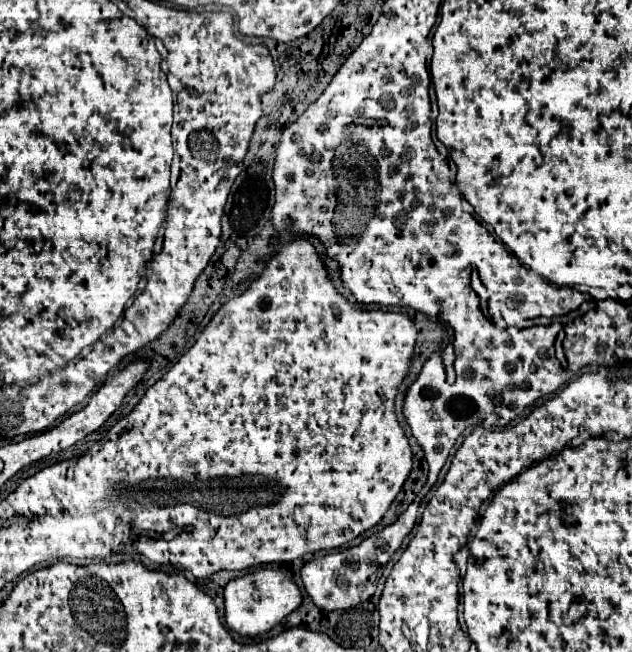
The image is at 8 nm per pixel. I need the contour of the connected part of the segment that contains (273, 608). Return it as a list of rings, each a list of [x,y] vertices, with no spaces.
[[[259,570],[239,576],[225,586],[225,622],[241,636],[257,636],[273,628],[301,606],[301,590],[281,570]]]

